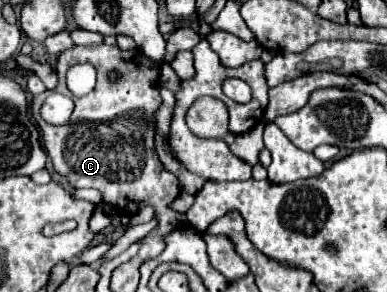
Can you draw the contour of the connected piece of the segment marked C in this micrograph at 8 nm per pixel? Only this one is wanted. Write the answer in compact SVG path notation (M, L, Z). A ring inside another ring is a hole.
M100 44L100 46L94 46L94 48L74 46L74 48L70 48L70 50L64 50L64 52L58 56L56 74L58 74L58 88L56 88L56 92L66 94L66 96L68 96L68 98L72 98L72 102L76 104L76 108L74 108L74 112L72 112L70 120L68 120L66 124L62 124L62 126L54 126L54 124L48 124L46 120L42 120L42 116L40 116L40 108L42 108L44 100L46 100L48 90L46 90L44 94L36 96L36 98L34 98L34 102L32 102L32 112L34 112L34 118L36 118L36 122L38 122L40 130L42 130L42 142L44 142L44 148L46 148L48 156L52 158L52 164L54 164L54 168L56 168L56 172L58 172L58 174L62 174L62 176L66 176L66 178L68 178L68 182L70 182L70 184L74 184L74 188L96 188L96 190L100 190L100 192L102 192L102 198L104 198L106 202L116 204L118 208L120 208L120 200L126 200L126 198L128 198L128 200L132 200L132 202L146 202L146 204L154 206L154 208L156 208L156 220L158 220L158 226L156 226L156 228L154 228L154 230L152 230L146 238L142 238L142 248L140 248L140 252L136 254L136 262L138 262L138 264L142 264L144 260L150 260L150 258L160 256L160 254L162 254L162 250L164 250L164 244L162 244L162 236L164 236L164 232L170 232L170 228L174 228L178 222L182 222L182 220L184 220L184 216L168 208L168 204L174 200L174 194L176 194L174 190L170 190L170 184L168 184L168 182L172 182L172 180L168 180L168 178L176 178L176 176L174 176L174 174L170 174L170 172L164 168L164 164L160 162L160 158L158 158L158 154L156 154L156 150L154 150L156 110L158 110L158 88L156 88L156 84L158 84L158 62L150 60L148 56L144 56L144 52L142 52L142 50L138 50L138 48L128 50L128 52L122 52L118 46L106 46L106 44ZM84 62L90 62L90 64L96 68L96 72L98 72L98 82L96 82L96 88L94 88L90 94L86 94L84 98L76 98L76 96L74 96L74 94L66 88L66 70L68 70L70 66L74 66L74 64L84 64ZM110 70L118 70L118 72L120 72L120 80L118 80L118 82L114 82L114 84L112 84L112 82L108 82L108 78L106 78Z

